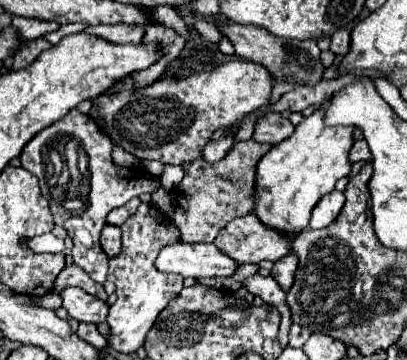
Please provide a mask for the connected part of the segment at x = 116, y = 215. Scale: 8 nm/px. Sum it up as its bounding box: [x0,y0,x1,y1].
[107,197,141,227]

